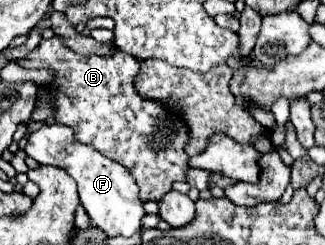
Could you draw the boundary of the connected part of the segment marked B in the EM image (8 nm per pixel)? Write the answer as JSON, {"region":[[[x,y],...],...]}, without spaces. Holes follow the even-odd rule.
{"region":[[[59,37],[43,39],[25,59],[17,61],[21,67],[51,67],[55,79],[39,87],[39,99],[55,99],[55,119],[75,131],[75,139],[93,147],[101,155],[125,165],[139,187],[139,199],[159,201],[171,191],[175,181],[185,181],[189,169],[189,155],[183,151],[187,143],[187,127],[181,119],[171,119],[155,101],[143,99],[135,93],[133,79],[139,71],[139,61],[117,51],[111,57],[77,55],[63,47]],[[167,131],[167,137],[155,141],[155,135]]]}

